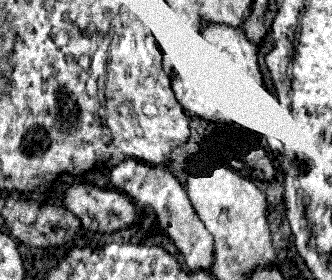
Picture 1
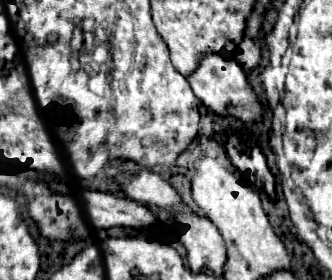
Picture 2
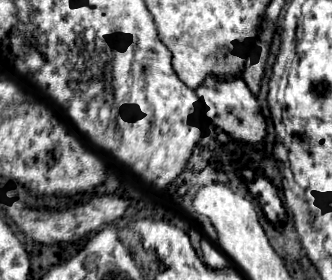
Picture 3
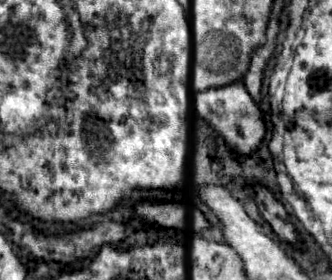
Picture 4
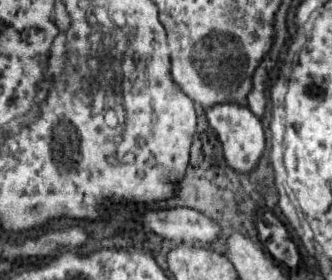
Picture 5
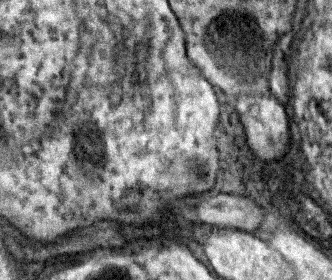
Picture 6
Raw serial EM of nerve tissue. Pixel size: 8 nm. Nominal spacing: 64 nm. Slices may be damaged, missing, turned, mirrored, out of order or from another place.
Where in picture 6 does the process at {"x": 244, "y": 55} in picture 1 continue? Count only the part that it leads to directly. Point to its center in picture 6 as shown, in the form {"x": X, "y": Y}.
{"x": 267, "y": 124}

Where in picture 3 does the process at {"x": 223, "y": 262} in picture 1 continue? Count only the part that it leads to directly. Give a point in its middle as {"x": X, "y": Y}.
{"x": 257, "y": 271}

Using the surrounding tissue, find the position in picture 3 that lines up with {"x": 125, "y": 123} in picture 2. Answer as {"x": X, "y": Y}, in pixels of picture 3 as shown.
{"x": 119, "y": 135}

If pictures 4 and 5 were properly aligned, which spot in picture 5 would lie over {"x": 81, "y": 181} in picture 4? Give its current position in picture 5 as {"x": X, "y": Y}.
{"x": 45, "y": 175}

